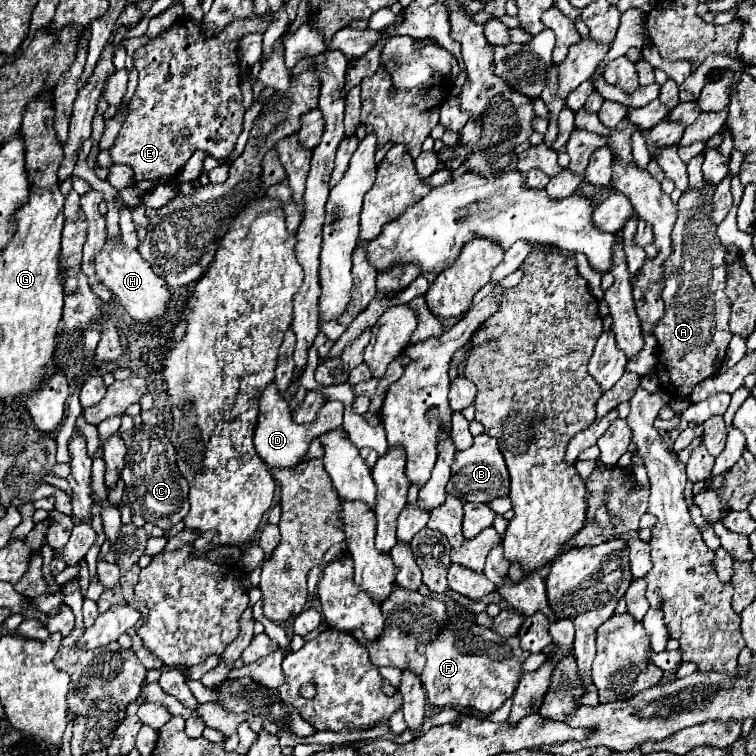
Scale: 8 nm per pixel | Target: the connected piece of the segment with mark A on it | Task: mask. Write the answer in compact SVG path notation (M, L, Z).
M706 182L704 190L688 188L678 200L678 220L672 230L672 254L664 260L664 316L654 326L658 338L658 363L656 371L660 382L672 394L690 396L696 384L714 376L726 356L732 340L728 328L730 300L724 294L726 248L716 236L712 222L712 196L716 184Z

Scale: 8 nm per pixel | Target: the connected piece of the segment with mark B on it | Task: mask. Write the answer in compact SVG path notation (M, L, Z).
M480 434L474 438L474 444L470 448L456 452L454 462L452 462L452 478L450 478L446 490L450 494L456 494L464 502L490 502L490 500L508 496L508 492L510 492L508 470L506 470L506 464L500 454L496 438Z

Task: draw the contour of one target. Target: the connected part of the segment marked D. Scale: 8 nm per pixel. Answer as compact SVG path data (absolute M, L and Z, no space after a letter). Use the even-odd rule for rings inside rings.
M270 382L268 388L264 388L262 396L260 396L260 414L258 414L258 424L254 430L254 448L258 452L258 456L268 464L268 466L276 466L276 468L292 468L298 462L302 462L302 458L308 452L310 442L324 434L326 430L332 428L340 428L340 426L330 426L330 418L340 418L342 416L342 402L338 400L330 400L322 406L320 416L314 424L310 426L300 426L296 422L292 422L290 410L288 410L288 402L280 396L280 392L276 390L276 384Z

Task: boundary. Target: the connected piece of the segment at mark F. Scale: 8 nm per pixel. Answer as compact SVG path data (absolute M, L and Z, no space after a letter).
M440 596L448 610L448 624L440 630L438 638L424 646L426 666L422 670L422 684L428 702L434 706L470 708L478 712L496 712L516 690L522 662L530 652L520 648L516 636L502 638L496 632L478 626L474 616L458 606L450 596Z

